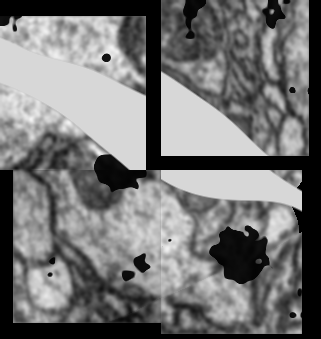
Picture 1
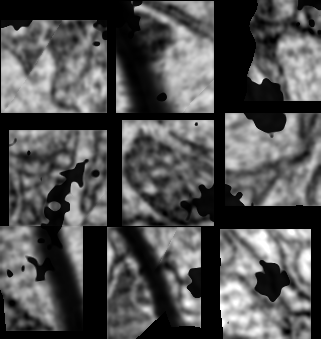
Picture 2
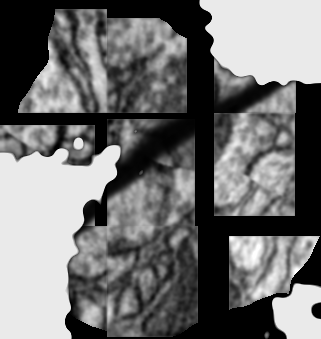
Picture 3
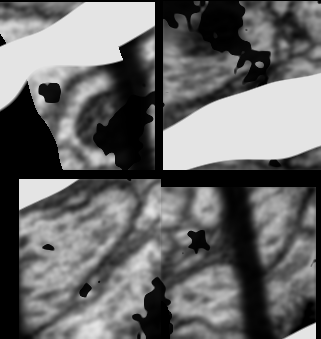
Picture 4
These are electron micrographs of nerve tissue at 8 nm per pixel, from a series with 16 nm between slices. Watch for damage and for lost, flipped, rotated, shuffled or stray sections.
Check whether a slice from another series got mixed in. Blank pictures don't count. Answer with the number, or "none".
4

